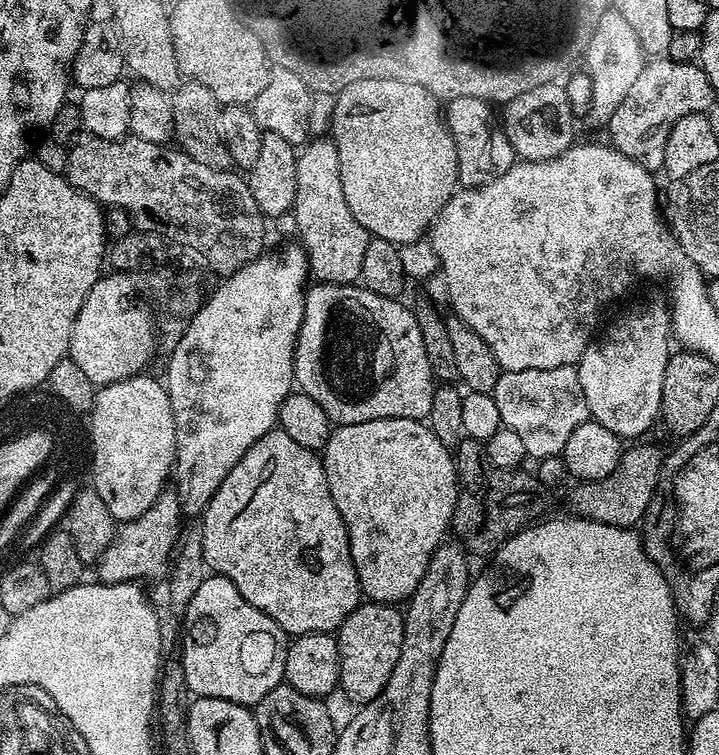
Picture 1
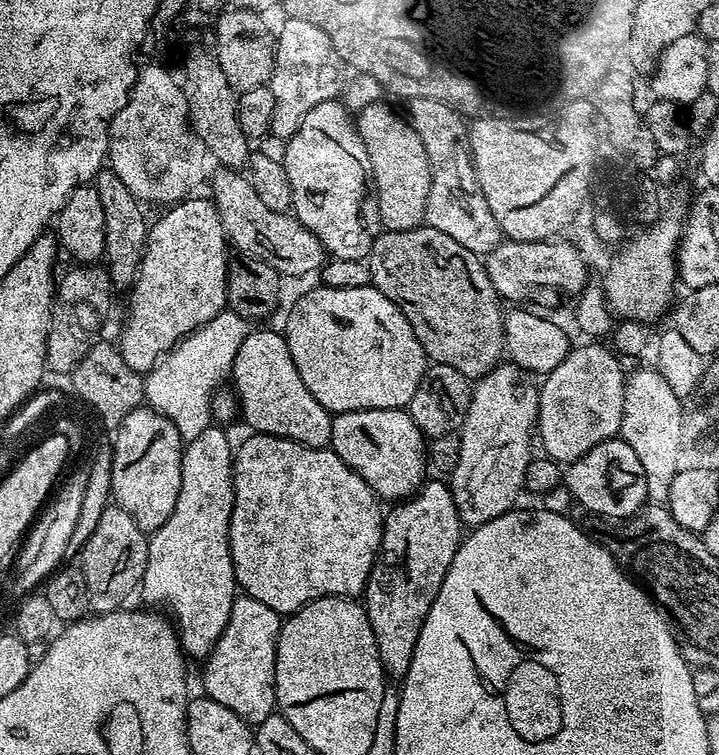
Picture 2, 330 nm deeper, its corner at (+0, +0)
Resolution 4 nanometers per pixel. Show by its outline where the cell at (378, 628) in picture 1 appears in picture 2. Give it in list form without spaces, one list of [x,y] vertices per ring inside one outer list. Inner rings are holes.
[[[425,479],[413,495],[393,503],[389,507],[392,509],[387,509],[380,553],[376,555],[372,573],[368,576],[368,585],[362,593],[362,603],[368,611],[370,626],[378,642],[380,661],[389,677],[402,678],[410,670],[410,658],[414,658],[414,646],[418,642],[422,622],[426,622],[426,614],[430,614],[430,606],[434,606],[438,590],[442,590],[446,570],[450,570],[450,562],[454,562],[454,554],[460,549],[462,525],[454,506],[452,489],[443,479],[434,479]]]

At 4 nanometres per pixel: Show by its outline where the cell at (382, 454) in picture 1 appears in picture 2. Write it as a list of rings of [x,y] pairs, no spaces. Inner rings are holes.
[[[371,408],[335,413],[330,447],[376,491],[381,501],[399,502],[413,495],[426,479],[426,437],[405,409]]]

